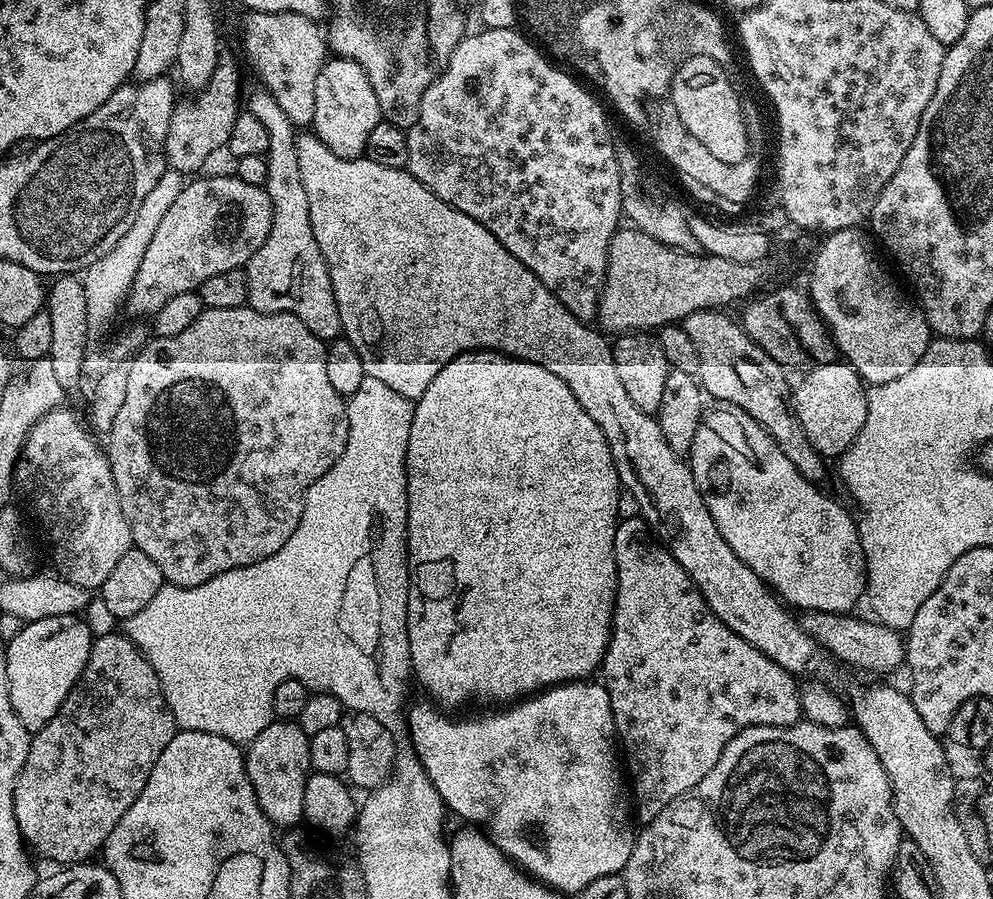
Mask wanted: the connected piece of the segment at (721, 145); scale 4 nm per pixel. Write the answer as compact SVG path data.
M694 56L679 68L670 78L672 84L671 107L675 108L678 118L714 158L722 162L737 164L746 158L749 150L746 122L743 121L739 105L739 93L730 86L730 79L714 62L705 56Z

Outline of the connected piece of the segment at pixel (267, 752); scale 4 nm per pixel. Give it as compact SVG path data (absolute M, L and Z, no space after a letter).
M276 718L247 745L244 752L246 774L250 778L250 786L254 786L258 806L262 806L266 818L277 829L292 830L299 825L296 823L304 820L306 782L312 767L309 739L296 720Z

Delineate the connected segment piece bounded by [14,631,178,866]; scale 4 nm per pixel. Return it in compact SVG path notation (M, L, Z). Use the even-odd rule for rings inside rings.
M119 631L116 632L108 632L105 636L97 635L93 639L90 658L82 670L80 681L70 690L70 694L62 702L58 714L54 714L54 718L50 718L50 722L46 722L46 726L42 726L42 730L29 739L26 762L22 766L14 786L14 818L18 822L20 837L37 857L40 855L44 860L53 860L56 863L53 865L56 866L71 866L91 861L95 857L92 855L95 852L97 855L103 849L106 838L110 838L110 830L114 830L114 826L118 826L122 814L126 814L126 810L130 810L130 806L134 806L138 794L142 794L142 790L150 778L150 770L154 770L154 762L158 762L158 754L162 754L162 750L166 750L166 746L170 746L170 742L178 731L174 714L170 714L170 706L166 706L166 698L162 694L162 686L158 682L158 674L154 670L154 666L150 666L150 662L140 653L138 646L129 636L125 636Z

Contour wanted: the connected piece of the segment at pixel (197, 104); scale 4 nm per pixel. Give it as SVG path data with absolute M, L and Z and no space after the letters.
M221 62L217 64L210 82L205 88L199 89L189 100L177 99L176 109L172 111L170 118L170 130L166 130L166 142L164 143L164 158L167 167L173 172L181 174L196 174L200 167L215 154L223 149L230 138L230 129L234 127L234 118L242 111L242 92L240 96L240 72L232 64Z

